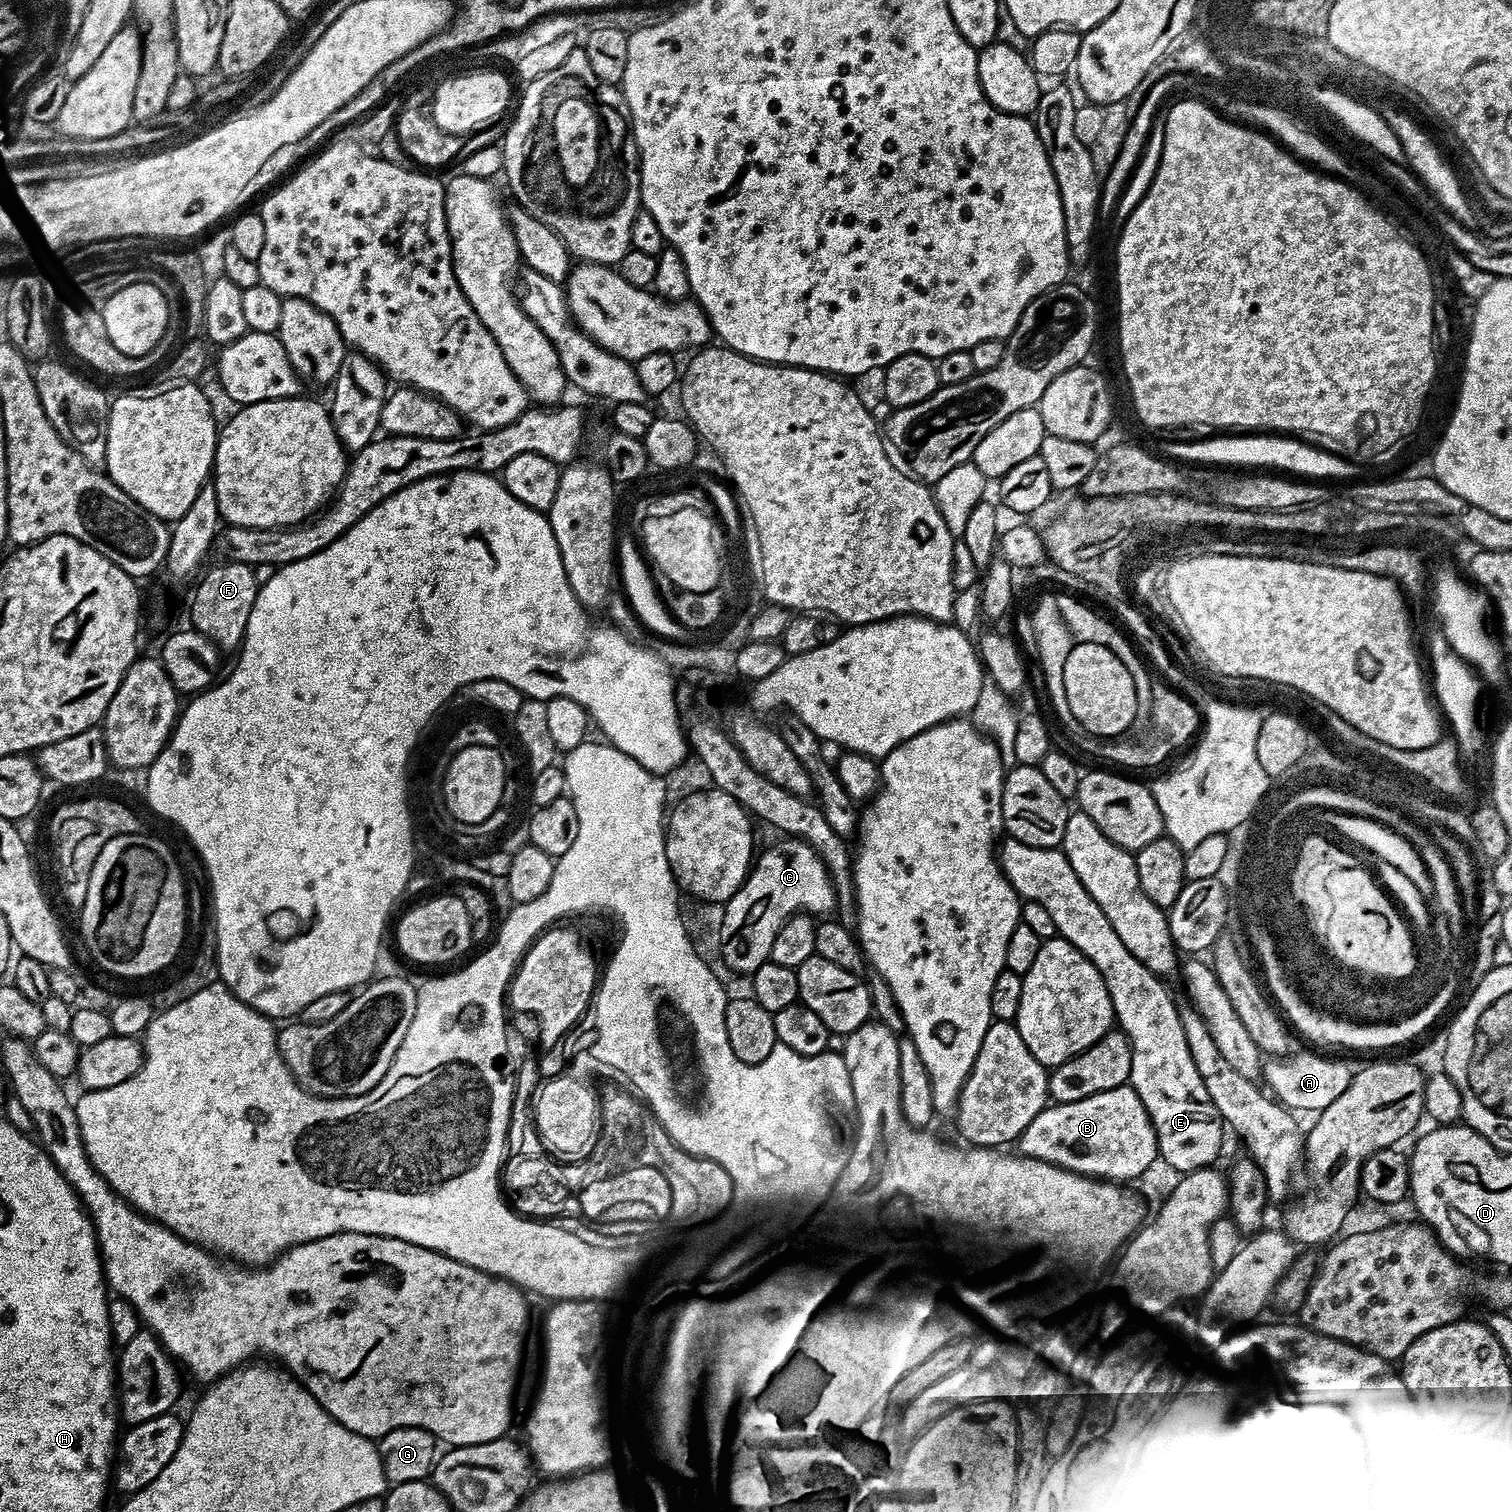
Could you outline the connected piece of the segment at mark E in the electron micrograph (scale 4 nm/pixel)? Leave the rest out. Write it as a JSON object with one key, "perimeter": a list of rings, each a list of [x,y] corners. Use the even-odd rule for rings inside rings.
{"perimeter":[[[1008,838],[999,845],[998,859],[1001,868],[1004,869],[1004,876],[1014,886],[1016,895],[1025,901],[1036,900],[1041,903],[1056,923],[1057,933],[1063,939],[1069,940],[1075,948],[1082,950],[1086,958],[1094,962],[1094,966],[1098,966],[1110,990],[1115,1023],[1127,1033],[1128,1040],[1132,1043],[1130,1083],[1138,1090],[1156,1127],[1159,1155],[1161,1157],[1164,1155],[1165,1162],[1170,1167],[1177,1168],[1177,1173],[1180,1174],[1213,1165],[1220,1147],[1224,1144],[1226,1125],[1218,1106],[1212,1101],[1210,1090],[1206,1088],[1202,1074],[1198,1072],[1194,1054],[1190,1052],[1186,1030],[1180,1021],[1180,1008],[1172,1001],[1171,994],[1164,989],[1165,981],[1151,972],[1142,962],[1138,962],[1138,958],[1134,958],[1130,950],[1126,950],[1122,938],[1114,934],[1114,926],[1110,926],[1098,902],[1090,898],[1086,886],[1082,886],[1078,874],[1074,874],[1074,866],[1070,866],[1070,862],[1060,848],[1039,848],[1021,840]]]}

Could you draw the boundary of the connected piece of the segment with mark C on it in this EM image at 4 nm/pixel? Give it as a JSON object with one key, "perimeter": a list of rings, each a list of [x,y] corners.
{"perimeter":[[[780,838],[782,840],[778,841],[777,844],[772,844],[768,849],[761,851],[759,855],[757,855],[757,859],[760,862],[760,866],[756,869],[755,876],[752,876],[752,879],[746,884],[746,888],[744,890],[738,890],[736,892],[736,898],[734,898],[734,902],[730,904],[730,908],[725,910],[725,914],[722,917],[724,921],[724,930],[720,931],[720,940],[717,942],[716,946],[726,954],[726,958],[728,958],[728,962],[732,964],[732,966],[736,966],[736,968],[755,968],[765,963],[768,959],[770,948],[773,945],[774,937],[778,934],[778,930],[781,929],[781,926],[785,921],[789,919],[790,916],[795,915],[799,912],[809,912],[812,914],[817,914],[816,912],[824,912],[820,914],[826,914],[828,910],[833,911],[835,909],[836,903],[836,891],[834,891],[834,886],[832,884],[831,878],[828,876],[827,870],[824,868],[824,862],[822,858],[811,848],[811,846],[802,839],[797,838]]]}

